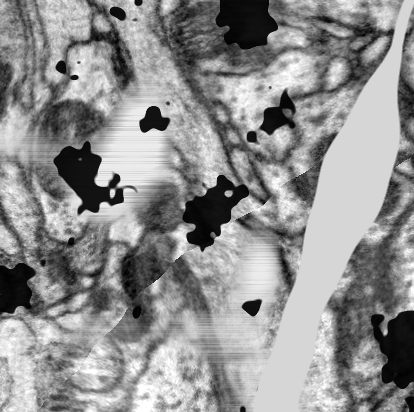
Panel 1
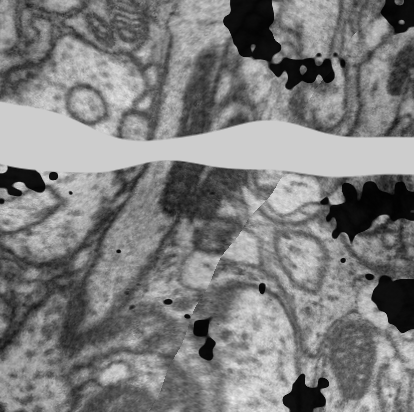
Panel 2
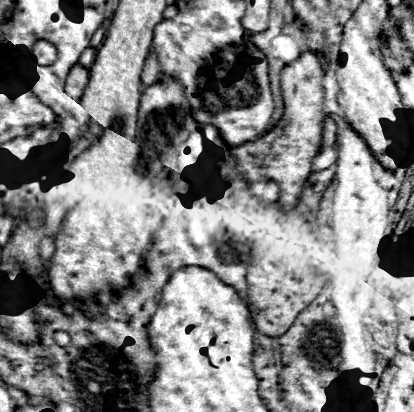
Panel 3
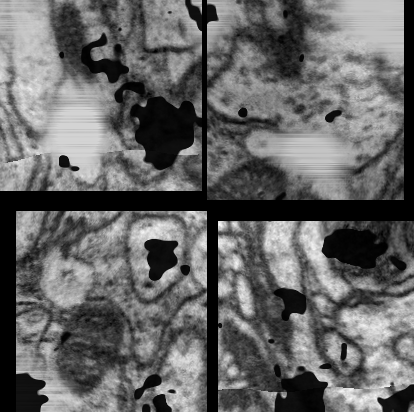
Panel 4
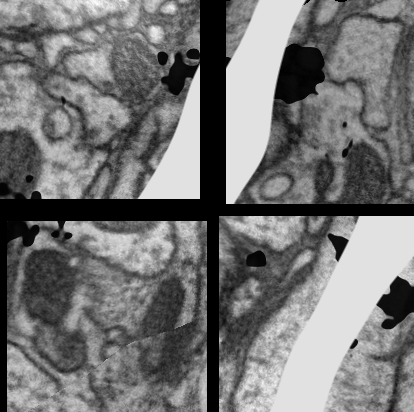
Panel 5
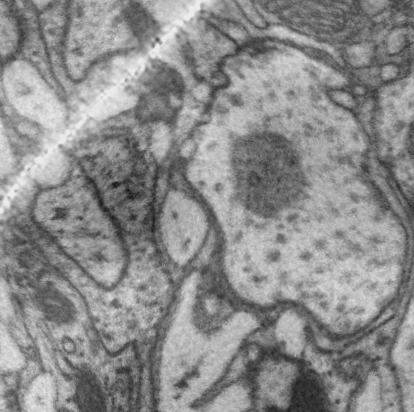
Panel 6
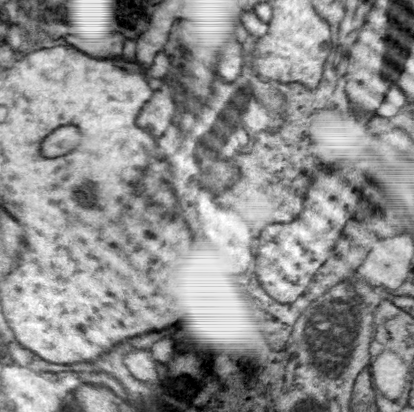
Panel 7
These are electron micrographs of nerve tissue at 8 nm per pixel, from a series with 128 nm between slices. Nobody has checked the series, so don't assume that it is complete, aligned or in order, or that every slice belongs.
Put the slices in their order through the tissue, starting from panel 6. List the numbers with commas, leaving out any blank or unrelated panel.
6, 7, 4, 2, 3, 1, 5

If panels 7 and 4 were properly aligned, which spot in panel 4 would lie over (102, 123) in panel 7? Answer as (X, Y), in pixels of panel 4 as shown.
(391, 355)

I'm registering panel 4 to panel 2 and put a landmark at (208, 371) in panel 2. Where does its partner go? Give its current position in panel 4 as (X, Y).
(211, 166)

